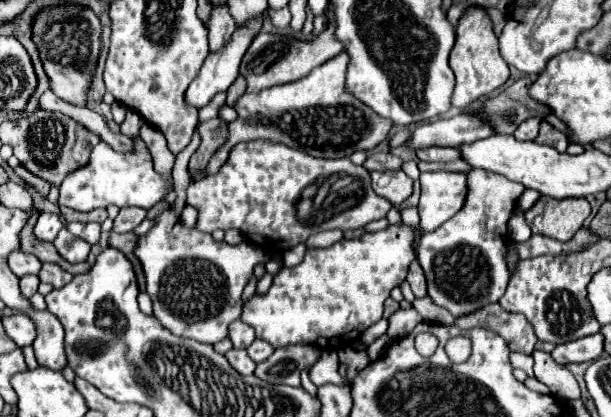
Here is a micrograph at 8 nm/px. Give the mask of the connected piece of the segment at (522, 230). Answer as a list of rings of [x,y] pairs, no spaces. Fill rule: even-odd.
[[[520,209],[514,211],[512,219],[510,219],[510,237],[516,241],[516,243],[524,243],[528,241],[532,235],[532,231],[528,229],[526,221],[524,221],[524,213]]]

